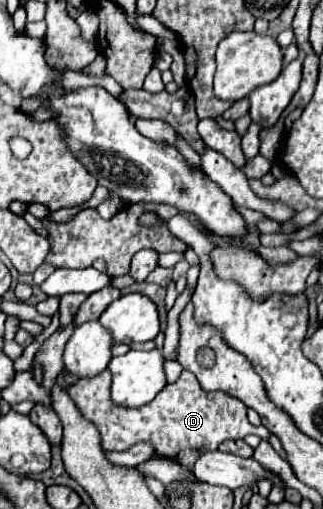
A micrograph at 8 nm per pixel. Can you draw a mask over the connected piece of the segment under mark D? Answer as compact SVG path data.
M182 370L174 384L166 384L158 396L142 408L114 408L110 404L110 372L102 372L90 380L78 380L66 394L74 400L80 414L90 420L98 432L104 450L122 452L138 442L150 442L156 456L174 460L184 472L190 472L202 452L212 452L224 440L238 440L256 434L268 441L272 432L264 426L252 426L246 418L246 406L226 392L206 392L192 372Z

